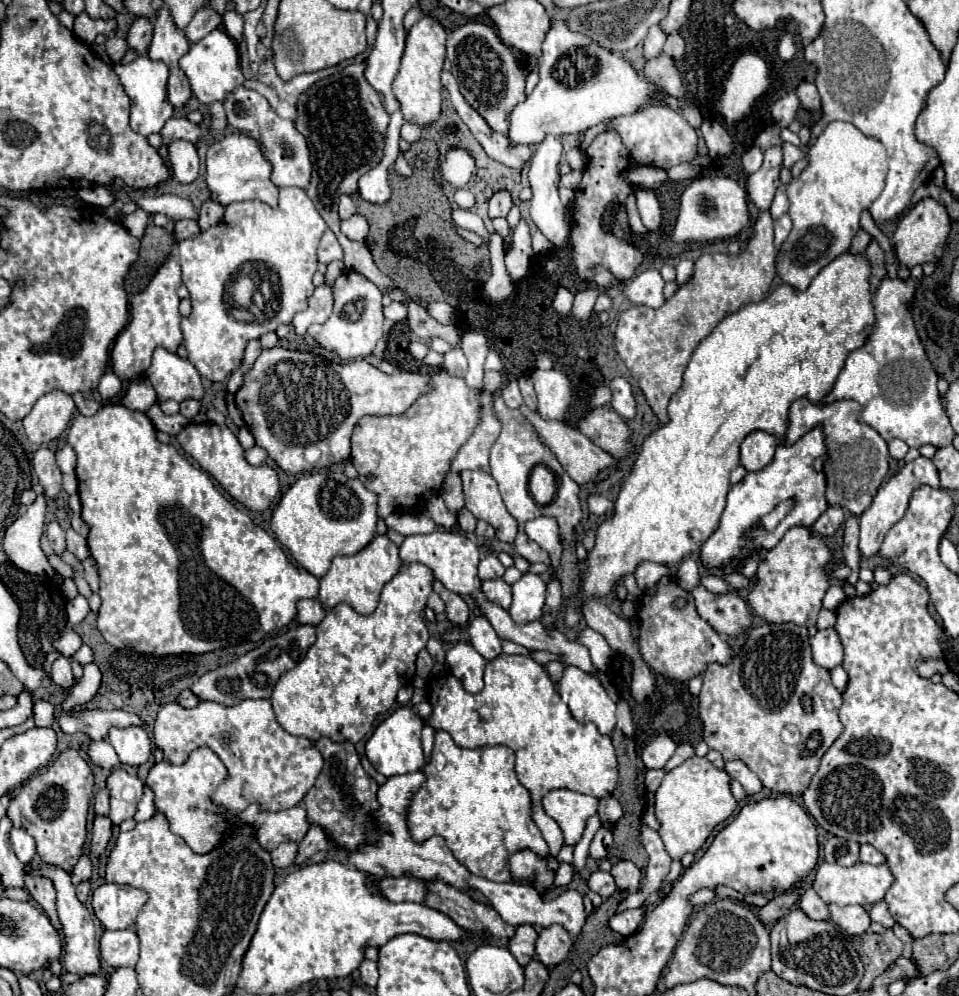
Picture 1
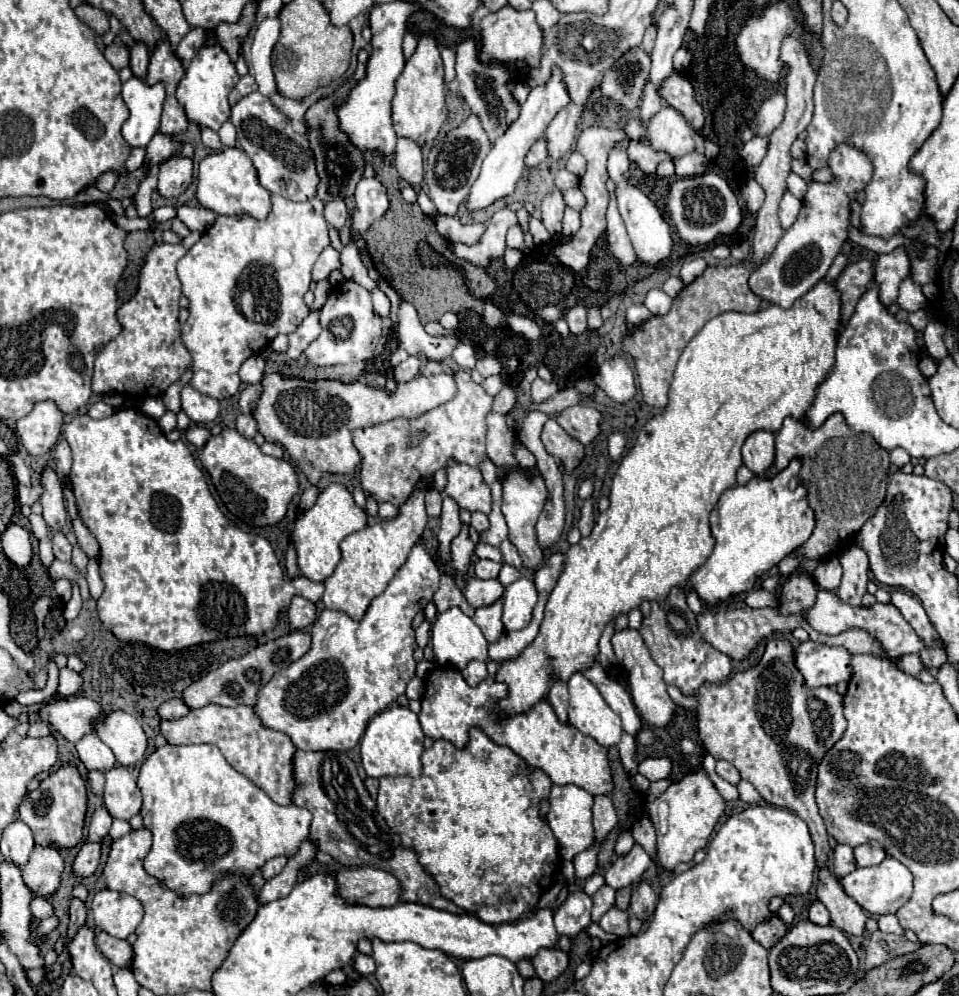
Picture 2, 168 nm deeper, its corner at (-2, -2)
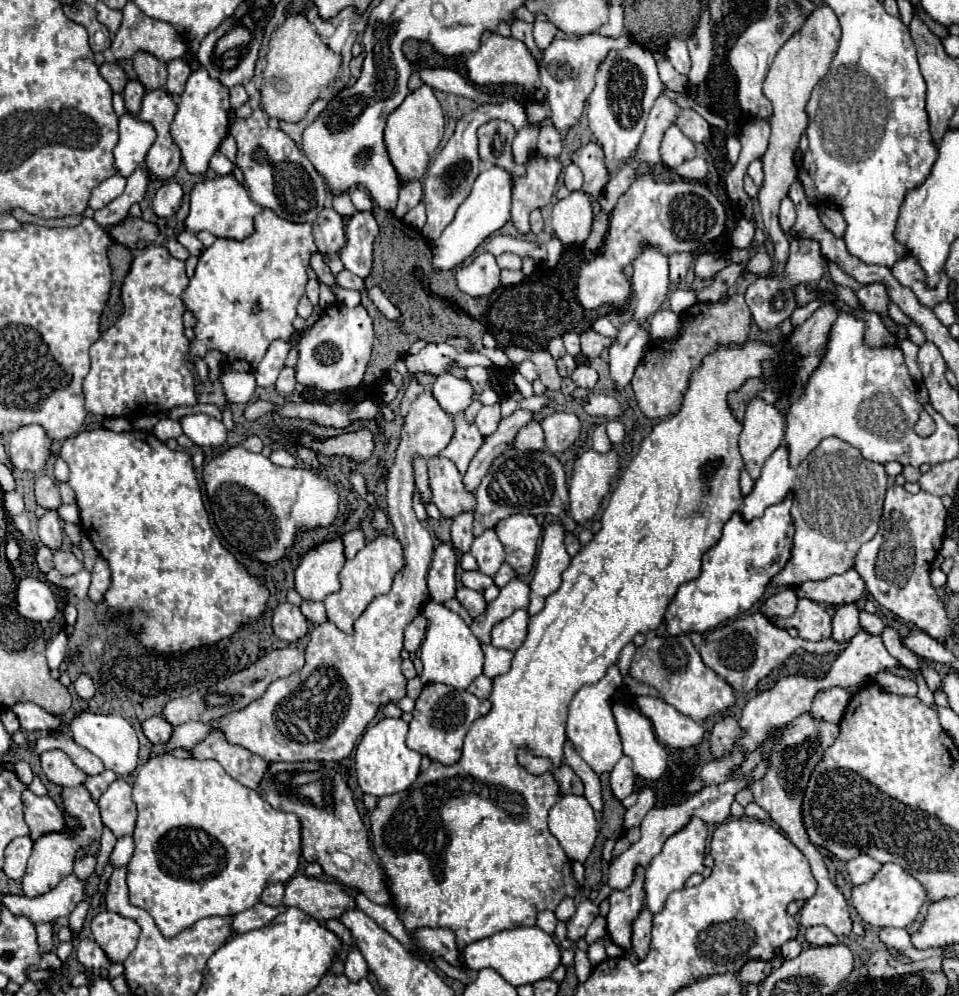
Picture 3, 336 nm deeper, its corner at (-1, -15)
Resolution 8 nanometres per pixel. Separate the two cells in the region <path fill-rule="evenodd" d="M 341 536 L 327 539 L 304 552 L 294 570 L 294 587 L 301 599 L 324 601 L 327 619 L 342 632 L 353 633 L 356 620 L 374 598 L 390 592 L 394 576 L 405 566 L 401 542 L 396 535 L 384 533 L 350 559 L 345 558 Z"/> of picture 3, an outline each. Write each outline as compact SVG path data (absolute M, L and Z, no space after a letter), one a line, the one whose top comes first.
M384 533L375 537L371 542L357 552L356 556L346 559L339 571L339 590L325 598L324 605L327 619L333 622L342 632L353 633L356 620L374 598L390 592L394 576L405 566L405 557L401 542L396 535Z
M341 536L327 539L304 552L294 570L294 587L301 599L325 601L340 587L338 575L345 564Z

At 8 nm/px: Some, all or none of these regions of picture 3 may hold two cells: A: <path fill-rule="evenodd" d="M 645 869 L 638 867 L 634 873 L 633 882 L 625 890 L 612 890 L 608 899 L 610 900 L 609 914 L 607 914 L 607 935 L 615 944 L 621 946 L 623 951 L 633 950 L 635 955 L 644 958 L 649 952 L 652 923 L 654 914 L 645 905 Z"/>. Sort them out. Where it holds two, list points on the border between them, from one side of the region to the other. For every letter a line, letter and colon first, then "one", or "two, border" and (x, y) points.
A: two, border (644, 904), (631, 922), (632, 948)

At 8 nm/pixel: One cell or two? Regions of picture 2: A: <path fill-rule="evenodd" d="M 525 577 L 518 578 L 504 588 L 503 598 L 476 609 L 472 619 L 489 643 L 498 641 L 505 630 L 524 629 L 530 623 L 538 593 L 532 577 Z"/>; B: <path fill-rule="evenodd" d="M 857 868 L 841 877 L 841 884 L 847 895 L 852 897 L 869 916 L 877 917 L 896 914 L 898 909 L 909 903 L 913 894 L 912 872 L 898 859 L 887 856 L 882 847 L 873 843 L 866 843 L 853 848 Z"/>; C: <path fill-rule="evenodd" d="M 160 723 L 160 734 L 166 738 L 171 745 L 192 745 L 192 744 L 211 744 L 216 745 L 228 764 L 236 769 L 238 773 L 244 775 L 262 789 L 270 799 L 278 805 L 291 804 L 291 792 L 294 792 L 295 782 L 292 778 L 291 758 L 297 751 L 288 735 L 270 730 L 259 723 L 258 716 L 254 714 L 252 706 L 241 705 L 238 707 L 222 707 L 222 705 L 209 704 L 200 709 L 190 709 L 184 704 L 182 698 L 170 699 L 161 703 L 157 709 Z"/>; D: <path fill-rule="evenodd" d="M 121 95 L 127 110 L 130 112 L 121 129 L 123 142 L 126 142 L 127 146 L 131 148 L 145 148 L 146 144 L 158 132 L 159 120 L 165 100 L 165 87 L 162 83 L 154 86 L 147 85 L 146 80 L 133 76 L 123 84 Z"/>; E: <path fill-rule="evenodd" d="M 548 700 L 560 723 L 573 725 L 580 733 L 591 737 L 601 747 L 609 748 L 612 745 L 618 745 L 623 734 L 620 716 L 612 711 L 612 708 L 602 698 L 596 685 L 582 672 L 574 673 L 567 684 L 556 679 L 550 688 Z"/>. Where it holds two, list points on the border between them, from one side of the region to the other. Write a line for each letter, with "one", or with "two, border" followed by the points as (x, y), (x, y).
A: two, border (503, 598), (500, 619), (505, 629)
B: two, border (886, 855), (878, 864), (857, 867)
C: two, border (191, 709), (184, 716), (161, 722)
D: one
E: two, border (567, 684), (568, 703), (566, 712), (569, 723)

